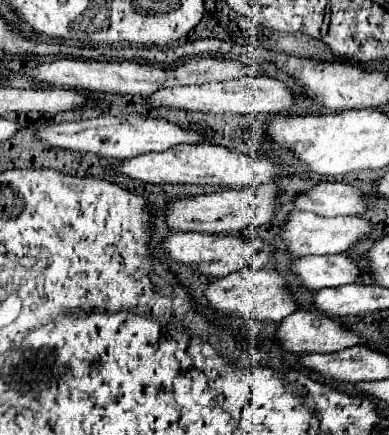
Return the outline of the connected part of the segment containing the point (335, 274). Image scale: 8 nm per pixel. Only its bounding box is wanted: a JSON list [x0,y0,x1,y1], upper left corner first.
[291,253,361,291]

